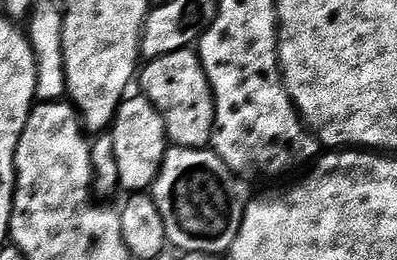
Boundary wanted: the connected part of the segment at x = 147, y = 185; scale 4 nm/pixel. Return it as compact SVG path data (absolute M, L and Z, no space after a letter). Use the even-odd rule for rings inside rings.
M142 94L129 95L121 100L115 118L112 119L110 135L114 142L114 155L118 157L118 178L120 188L128 194L148 192L160 173L164 155L170 141L162 114Z

